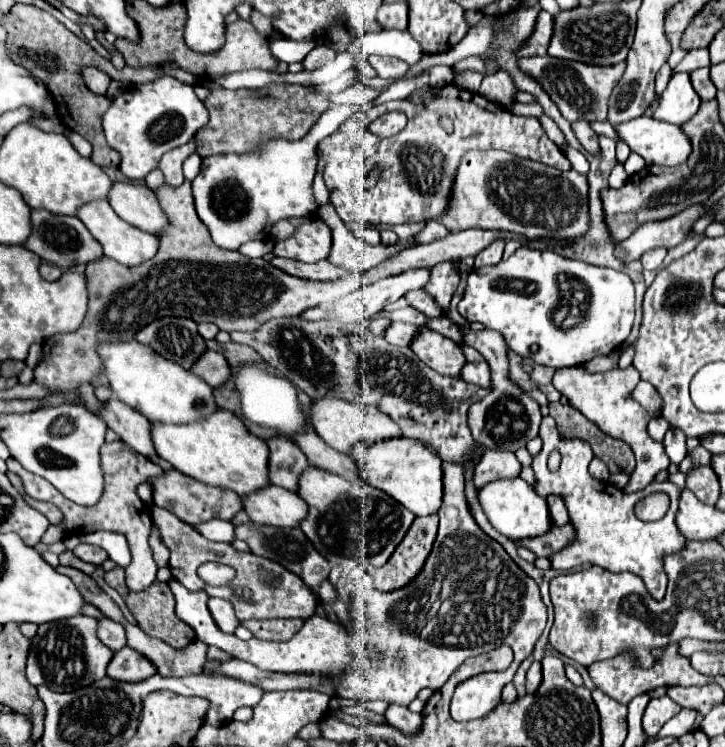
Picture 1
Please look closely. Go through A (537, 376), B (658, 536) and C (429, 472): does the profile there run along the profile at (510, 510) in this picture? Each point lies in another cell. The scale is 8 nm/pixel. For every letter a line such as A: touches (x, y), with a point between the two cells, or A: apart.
A: apart
B: touches (537, 493)
C: apart

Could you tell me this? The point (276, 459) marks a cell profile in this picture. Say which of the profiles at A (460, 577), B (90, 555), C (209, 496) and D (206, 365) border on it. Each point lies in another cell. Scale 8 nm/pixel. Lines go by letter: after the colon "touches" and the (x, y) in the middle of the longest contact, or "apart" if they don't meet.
A: apart
B: apart
C: apart
D: apart

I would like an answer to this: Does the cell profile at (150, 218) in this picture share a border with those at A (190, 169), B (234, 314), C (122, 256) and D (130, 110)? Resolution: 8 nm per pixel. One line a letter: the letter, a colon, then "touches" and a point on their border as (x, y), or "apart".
A: apart
B: touches (162, 211)
C: touches (127, 221)
D: touches (134, 181)

